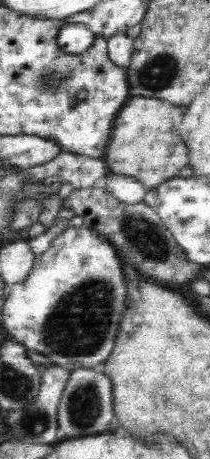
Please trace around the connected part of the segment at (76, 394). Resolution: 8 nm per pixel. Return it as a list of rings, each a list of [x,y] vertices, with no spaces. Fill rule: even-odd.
[[[78,368],[72,371],[62,393],[56,417],[62,438],[90,436],[110,430],[110,422],[114,418],[110,378],[103,373],[94,372],[93,368]]]

